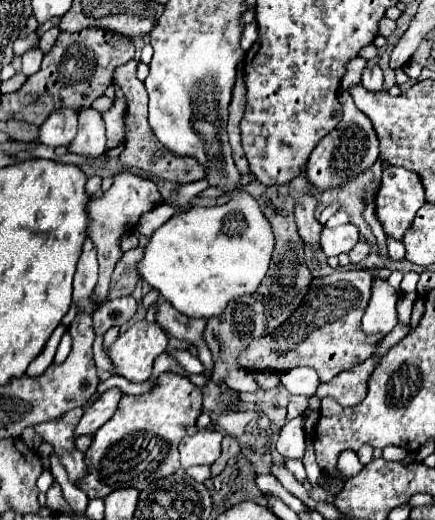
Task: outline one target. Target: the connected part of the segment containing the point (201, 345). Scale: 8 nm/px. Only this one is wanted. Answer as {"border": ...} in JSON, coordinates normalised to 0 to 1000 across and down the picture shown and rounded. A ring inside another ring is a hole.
{"border":[[[366,573],[361,577],[361,604],[356,615],[361,623],[370,623],[375,635],[384,635],[393,646],[411,650],[411,654],[434,654],[453,665],[453,685],[457,692],[471,700],[471,708],[490,708],[490,692],[485,692],[485,677],[476,669],[476,662],[467,658],[467,631],[471,631],[471,615],[467,612],[430,612],[425,604],[407,600],[384,577]]]}

